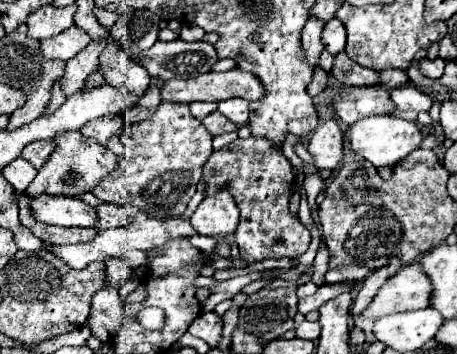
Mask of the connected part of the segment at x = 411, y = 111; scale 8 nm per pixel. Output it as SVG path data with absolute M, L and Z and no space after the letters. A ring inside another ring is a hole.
M412 84L390 90L390 100L396 106L392 116L408 118L408 120L416 120L418 112L430 110L430 106L432 106L432 98L428 94L424 94L424 92L420 92L420 88L416 88Z

